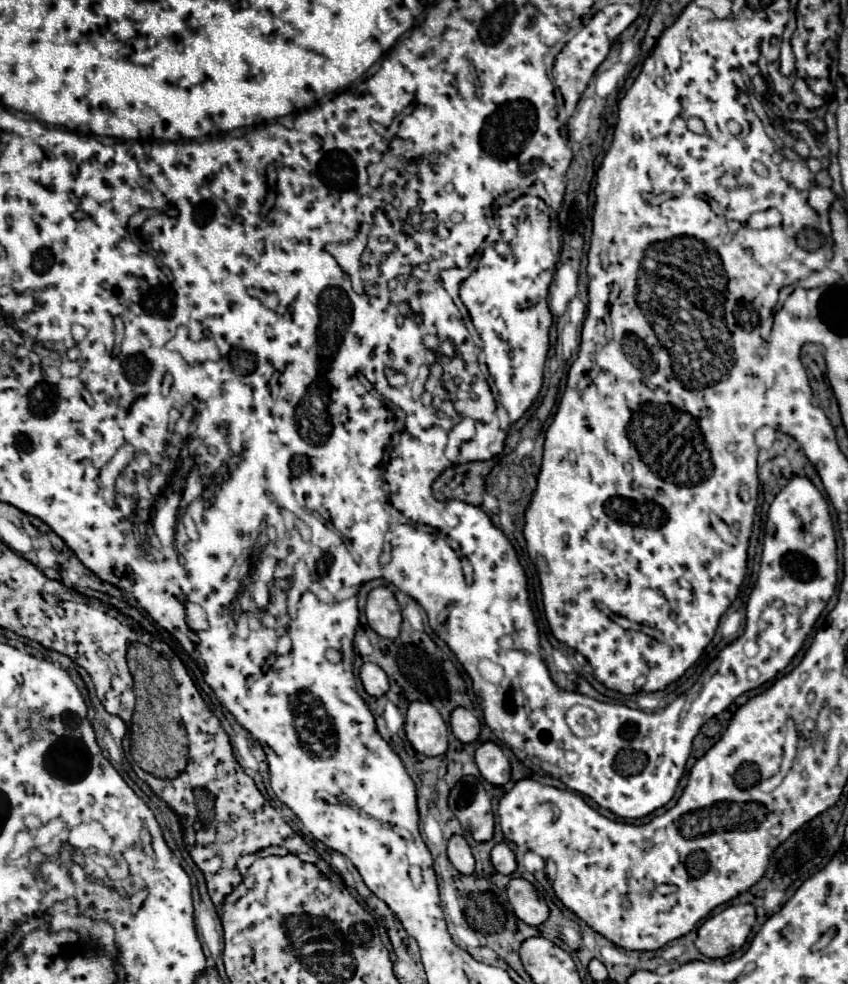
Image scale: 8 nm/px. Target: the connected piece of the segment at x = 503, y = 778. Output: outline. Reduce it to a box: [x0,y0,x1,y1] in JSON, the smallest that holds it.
[475,742,511,786]

